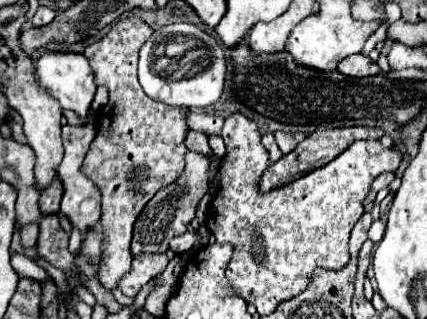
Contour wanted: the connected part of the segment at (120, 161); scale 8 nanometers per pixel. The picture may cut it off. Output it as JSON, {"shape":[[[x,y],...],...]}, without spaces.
{"shape":[[[129,16],[119,20],[101,40],[89,44],[85,48],[85,58],[89,60],[93,74],[95,74],[95,86],[105,86],[109,90],[109,102],[101,108],[99,114],[99,128],[97,134],[91,142],[91,148],[85,156],[85,162],[81,166],[81,172],[101,190],[101,206],[103,206],[103,214],[101,214],[101,232],[105,238],[105,248],[101,252],[101,262],[99,262],[99,282],[111,292],[113,288],[117,288],[119,280],[123,276],[129,274],[131,270],[131,236],[133,236],[133,224],[139,218],[141,210],[145,208],[145,204],[167,184],[175,182],[183,168],[185,168],[185,136],[187,136],[187,114],[189,108],[181,106],[169,106],[169,104],[161,104],[159,100],[149,98],[139,80],[137,80],[137,60],[139,60],[139,50],[141,46],[151,38],[153,30],[149,24],[145,24],[143,20]]]}

